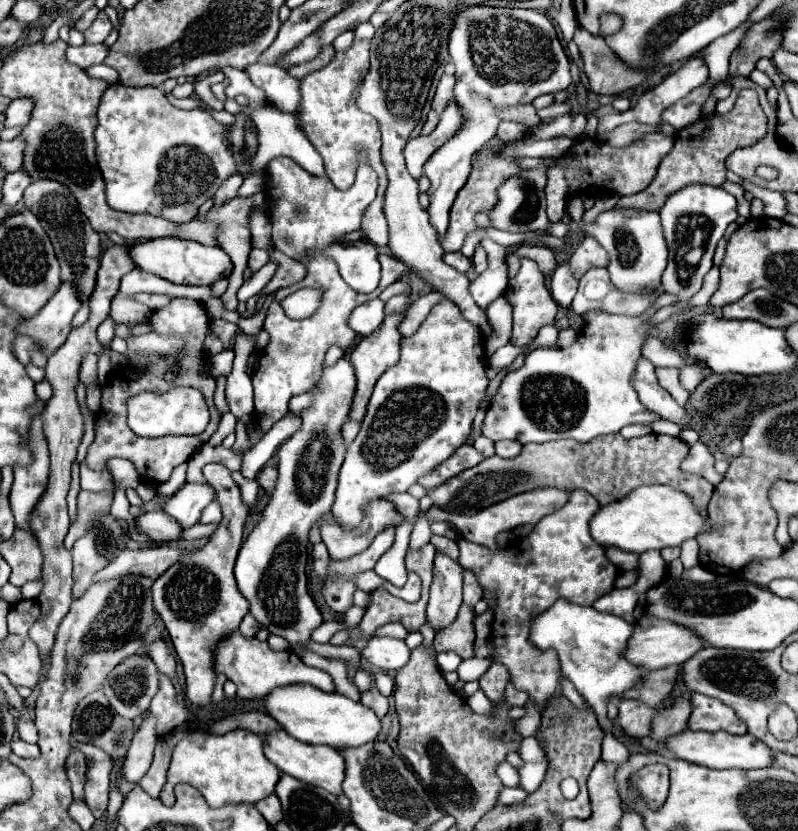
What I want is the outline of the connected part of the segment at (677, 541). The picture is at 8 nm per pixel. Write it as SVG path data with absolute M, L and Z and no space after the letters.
M639 486L635 492L629 492L629 496L623 500L615 500L611 504L599 506L599 510L595 512L595 516L589 522L591 536L597 544L601 544L603 548L615 546L619 550L635 552L635 554L643 554L647 550L661 550L667 546L681 546L683 540L697 536L705 528L707 528L707 518L703 518L695 510L695 506L691 504L691 498L669 486Z

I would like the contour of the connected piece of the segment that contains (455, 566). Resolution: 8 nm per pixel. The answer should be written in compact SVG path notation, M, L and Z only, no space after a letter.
M437 552L433 560L433 584L427 606L427 620L435 628L451 624L461 606L463 566L445 552Z

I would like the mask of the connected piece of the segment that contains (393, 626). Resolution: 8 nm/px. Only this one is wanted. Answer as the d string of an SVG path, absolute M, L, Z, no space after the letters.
M391 622L391 624L385 624L383 628L379 628L375 632L375 636L393 636L393 638L401 638L403 640L407 636L407 630L399 622Z

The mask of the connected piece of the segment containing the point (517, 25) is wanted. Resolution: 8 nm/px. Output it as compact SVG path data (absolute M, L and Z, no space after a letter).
M489 6L461 10L451 30L449 56L457 70L455 102L467 122L423 166L423 174L431 180L427 190L431 204L427 212L431 226L437 230L439 242L443 242L447 232L449 208L471 172L473 154L479 152L497 132L497 110L507 104L533 102L541 94L555 94L571 84L569 60L559 44L557 32L549 18L537 10Z

